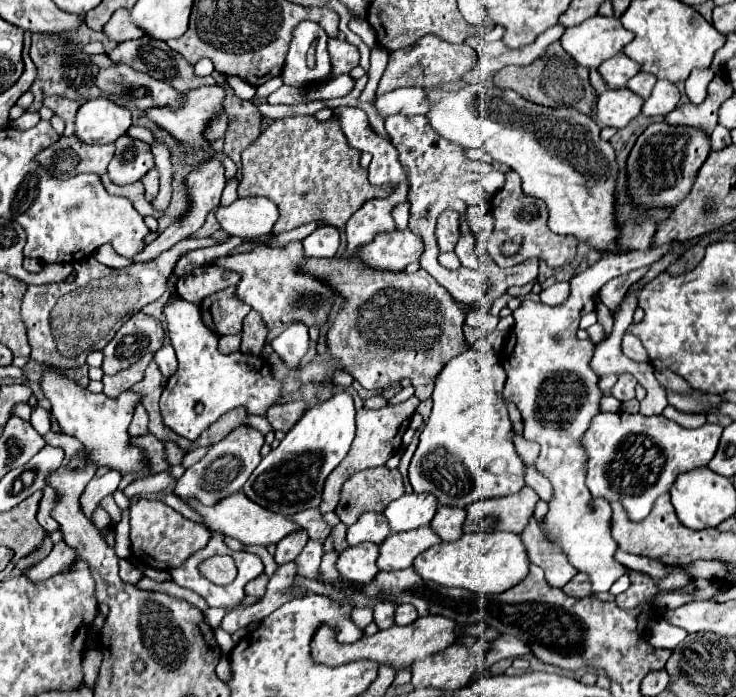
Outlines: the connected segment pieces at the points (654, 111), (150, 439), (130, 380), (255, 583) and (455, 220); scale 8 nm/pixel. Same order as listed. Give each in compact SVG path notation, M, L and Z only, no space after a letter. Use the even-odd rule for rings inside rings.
M657 81L651 97L645 99L643 115L647 115L647 117L663 115L665 117L667 113L671 113L677 107L679 99L681 99L679 89L671 81Z
M149 433L149 435L135 437L135 443L143 445L143 449L147 449L147 457L151 457L151 465L155 465L155 473L167 471L171 467L167 461L167 455L165 455L165 443L161 439L157 439L155 435Z
M147 353L147 355L143 355L135 365L131 365L129 369L123 369L123 371L119 371L119 373L115 373L115 375L105 375L105 377L103 377L103 385L105 385L103 393L109 395L109 397L117 397L119 393L127 391L127 389L133 387L137 381L143 379L143 371L145 371L145 367L147 367L151 361L153 361L153 353Z
M261 573L261 575L259 575L259 579L253 579L253 581L249 581L249 583L247 583L247 587L245 587L245 593L247 593L247 595L261 597L261 595L265 593L267 581L269 581L269 577L267 577L265 573Z
M445 209L437 219L437 243L441 251L453 251L459 239L459 213Z

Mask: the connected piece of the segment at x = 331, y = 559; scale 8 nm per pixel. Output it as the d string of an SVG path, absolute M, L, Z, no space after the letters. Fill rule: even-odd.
M335 551L323 555L323 561L321 561L323 581L343 581L343 577L339 577L339 573L337 573L337 569L335 569L335 557L337 557Z

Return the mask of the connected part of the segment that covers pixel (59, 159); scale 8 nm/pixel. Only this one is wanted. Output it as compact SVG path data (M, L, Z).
M59 137L57 143L43 149L35 159L53 177L71 179L79 173L103 175L113 157L115 145L87 145L73 137Z

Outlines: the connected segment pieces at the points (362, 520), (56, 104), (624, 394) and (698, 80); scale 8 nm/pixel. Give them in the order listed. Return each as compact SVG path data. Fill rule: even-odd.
M367 511L363 517L359 517L349 529L347 529L347 543L349 545L359 545L363 541L371 543L383 543L385 537L389 535L389 525L383 513Z
M53 95L53 97L47 97L43 101L57 117L61 117L65 121L65 133L63 135L73 135L75 133L75 127L73 127L73 121L75 121L75 113L79 109L79 103L73 101L73 99L67 99L67 97L59 97L59 95Z
M619 373L619 379L613 387L613 395L625 403L635 397L635 385L637 385L637 379L631 373Z
M695 69L695 71L687 77L687 81L685 81L685 93L687 93L687 97L691 99L691 103L699 105L699 103L705 101L705 97L707 97L707 85L709 85L709 81L711 81L713 77L715 77L715 75L713 75L709 69L703 69L703 71Z

